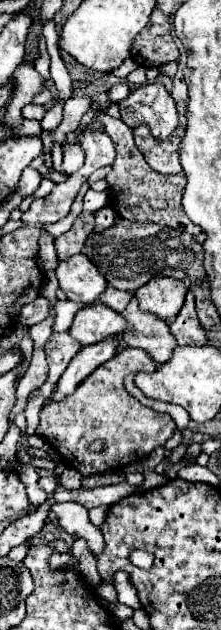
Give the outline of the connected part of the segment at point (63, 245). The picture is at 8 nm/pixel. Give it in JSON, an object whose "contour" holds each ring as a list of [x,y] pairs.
{"contour":[[[81,212],[77,216],[77,220],[73,222],[71,230],[61,234],[55,240],[55,248],[57,248],[59,260],[67,260],[67,258],[79,254],[83,250],[85,240],[87,240],[89,232],[93,230],[93,226],[95,226],[95,216],[91,212]]]}

